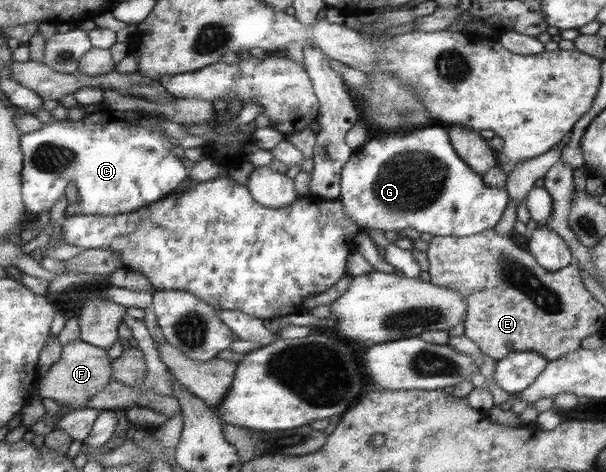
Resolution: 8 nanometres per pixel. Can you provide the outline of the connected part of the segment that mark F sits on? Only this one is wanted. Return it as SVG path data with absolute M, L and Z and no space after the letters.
M77 339L62 348L60 360L41 378L38 392L43 399L50 398L59 407L68 407L72 411L86 408L84 405L104 391L114 376L111 361L108 360L107 350L96 348L95 345L87 344L86 341Z

